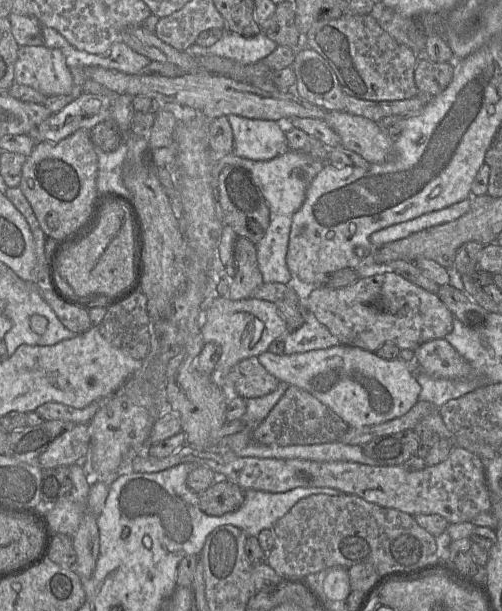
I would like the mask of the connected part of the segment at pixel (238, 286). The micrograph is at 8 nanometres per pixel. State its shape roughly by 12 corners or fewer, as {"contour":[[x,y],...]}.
{"contour":[[234,245],[235,274],[227,299],[251,297],[264,283],[256,245]]}

